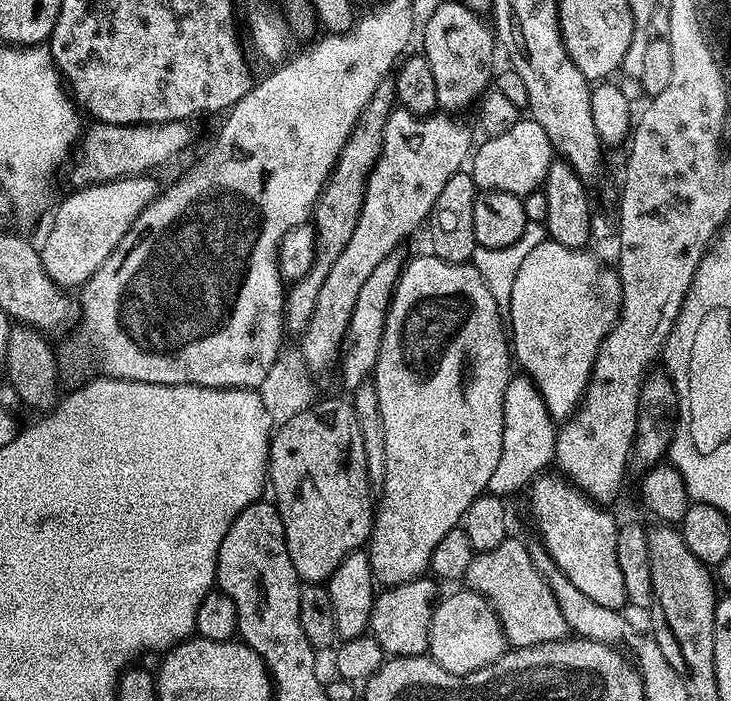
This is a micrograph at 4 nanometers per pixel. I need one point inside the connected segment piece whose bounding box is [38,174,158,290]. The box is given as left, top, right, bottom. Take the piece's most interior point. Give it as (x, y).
(87, 226)

